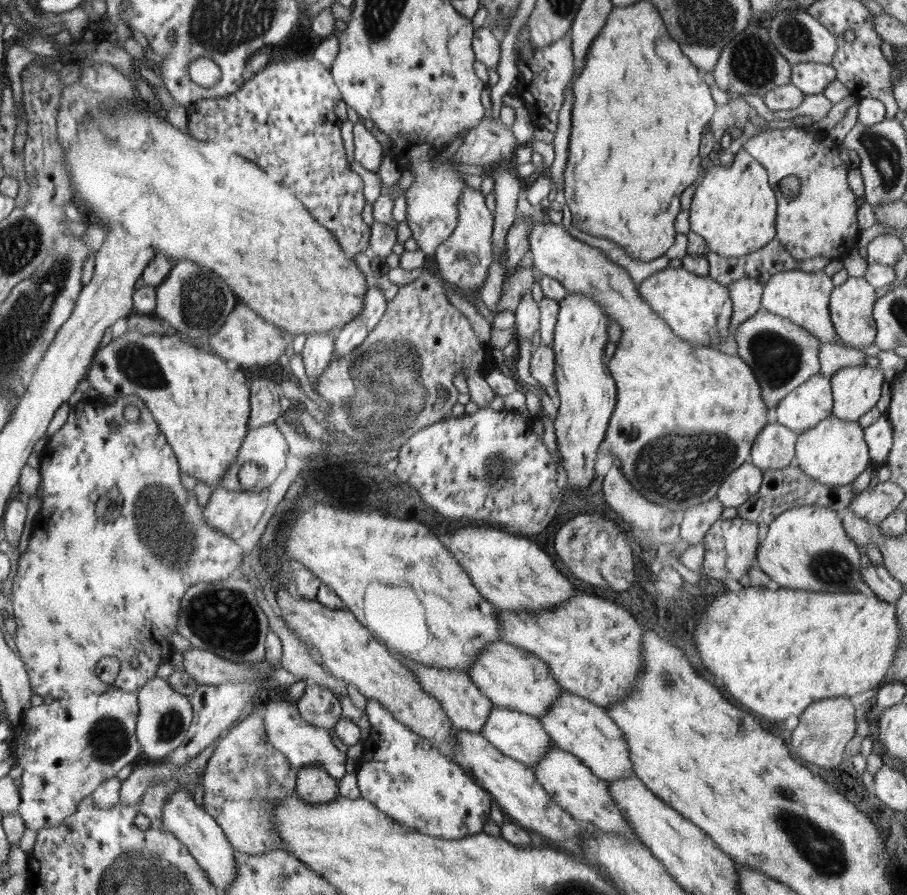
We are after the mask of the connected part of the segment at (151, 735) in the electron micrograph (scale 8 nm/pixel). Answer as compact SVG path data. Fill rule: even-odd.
M152 678L137 692L140 716L137 718L137 738L141 740L142 753L149 758L162 758L181 746L192 723L193 710L189 697L176 692L165 679Z

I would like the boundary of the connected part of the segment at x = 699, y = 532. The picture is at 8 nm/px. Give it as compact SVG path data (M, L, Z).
M713 499L685 509L679 535L690 545L702 543L712 524L720 519L723 508L717 499Z

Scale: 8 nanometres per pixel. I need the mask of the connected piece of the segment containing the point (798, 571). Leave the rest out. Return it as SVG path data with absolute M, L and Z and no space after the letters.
M794 507L781 512L768 528L766 539L759 544L756 561L760 570L780 587L874 595L862 580L858 545L846 534L841 513L828 507Z

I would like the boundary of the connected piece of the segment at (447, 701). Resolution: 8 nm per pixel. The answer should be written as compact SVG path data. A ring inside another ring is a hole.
M406 657L400 658L400 661L413 671L423 690L440 703L454 730L466 730L470 734L481 734L484 724L490 718L490 710L492 710L493 703L471 681L471 677L466 671L424 666Z

